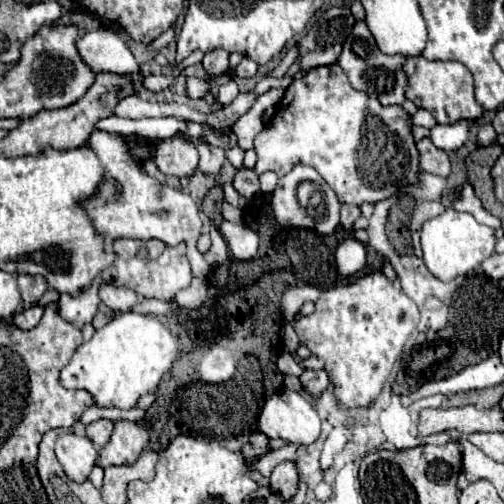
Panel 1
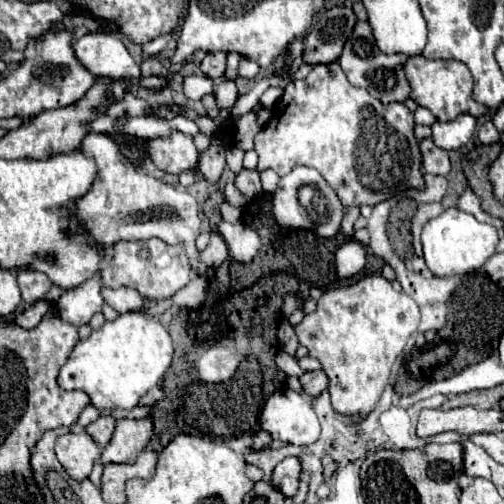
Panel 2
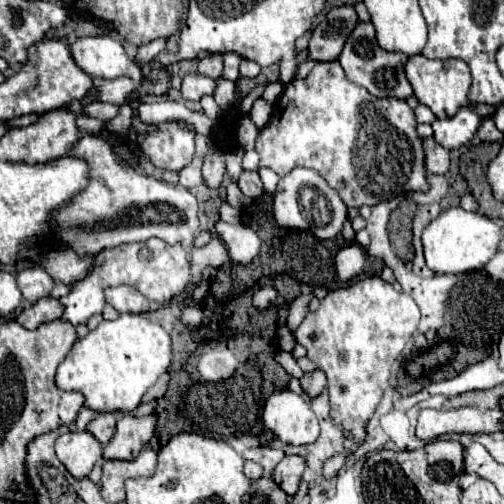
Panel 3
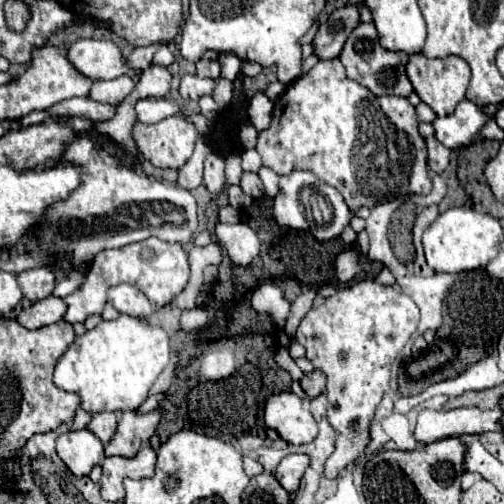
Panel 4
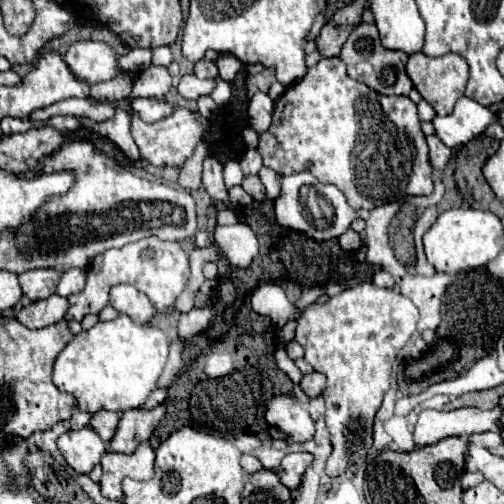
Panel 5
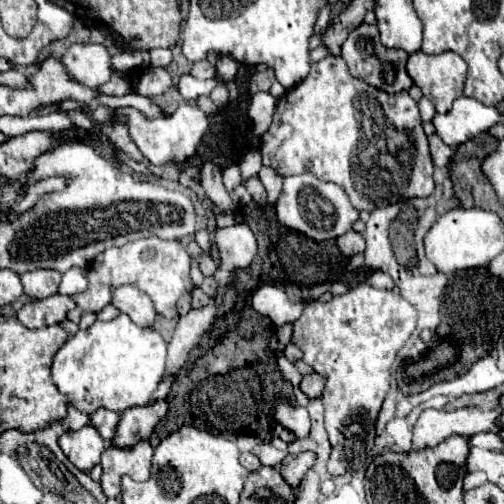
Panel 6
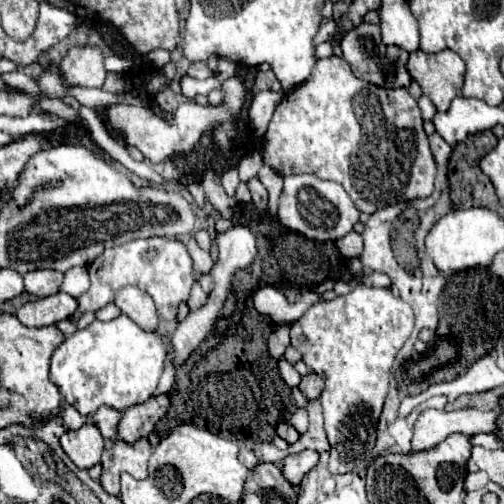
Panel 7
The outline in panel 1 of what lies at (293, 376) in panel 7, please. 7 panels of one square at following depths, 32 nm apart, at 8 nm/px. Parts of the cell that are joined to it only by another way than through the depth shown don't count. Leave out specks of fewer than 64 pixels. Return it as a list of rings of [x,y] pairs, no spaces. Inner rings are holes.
[[[284,352],[284,354],[280,354],[278,356],[278,368],[284,372],[284,374],[290,374],[290,376],[300,376],[304,370],[300,368],[300,364],[288,354],[288,352]]]

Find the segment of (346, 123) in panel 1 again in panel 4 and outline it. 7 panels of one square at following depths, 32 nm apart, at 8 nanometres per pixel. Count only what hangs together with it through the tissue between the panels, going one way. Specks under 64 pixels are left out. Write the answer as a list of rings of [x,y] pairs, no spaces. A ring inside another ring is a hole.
[[[338,58],[320,60],[310,72],[306,72],[302,78],[298,78],[286,88],[286,92],[274,102],[270,128],[258,134],[256,150],[262,156],[262,164],[272,168],[280,176],[296,168],[314,172],[320,180],[338,188],[352,210],[358,210],[362,206],[372,208],[402,194],[428,194],[432,190],[432,182],[428,176],[430,168],[426,162],[426,144],[418,132],[416,108],[408,102],[408,98],[400,96],[386,96],[384,108],[384,98],[378,98],[362,84],[348,80],[344,66]]]

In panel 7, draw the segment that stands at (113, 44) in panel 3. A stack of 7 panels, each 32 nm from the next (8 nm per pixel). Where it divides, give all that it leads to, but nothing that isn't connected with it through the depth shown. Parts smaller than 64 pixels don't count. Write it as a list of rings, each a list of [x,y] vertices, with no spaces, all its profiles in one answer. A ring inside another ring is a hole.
[[[70,48],[60,64],[60,72],[68,86],[82,88],[102,88],[106,70],[104,54],[100,48]]]

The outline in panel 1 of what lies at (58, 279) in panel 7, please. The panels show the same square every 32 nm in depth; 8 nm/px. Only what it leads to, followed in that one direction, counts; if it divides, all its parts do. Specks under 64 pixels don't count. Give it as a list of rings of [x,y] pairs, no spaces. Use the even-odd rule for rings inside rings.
[[[18,274],[18,288],[20,288],[24,304],[34,306],[42,298],[42,294],[48,290],[48,282],[44,276]]]

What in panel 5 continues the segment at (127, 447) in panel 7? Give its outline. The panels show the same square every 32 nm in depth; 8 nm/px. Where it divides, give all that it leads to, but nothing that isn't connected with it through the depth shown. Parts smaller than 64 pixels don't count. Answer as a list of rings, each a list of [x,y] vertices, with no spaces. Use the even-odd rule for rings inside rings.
[[[148,442],[140,444],[140,448],[136,448],[136,452],[132,454],[120,454],[120,452],[106,452],[102,456],[102,480],[100,480],[100,486],[102,486],[102,494],[110,500],[122,500],[122,480],[126,476],[130,476],[132,480],[150,480],[152,478],[152,472],[154,472],[154,450]]]

